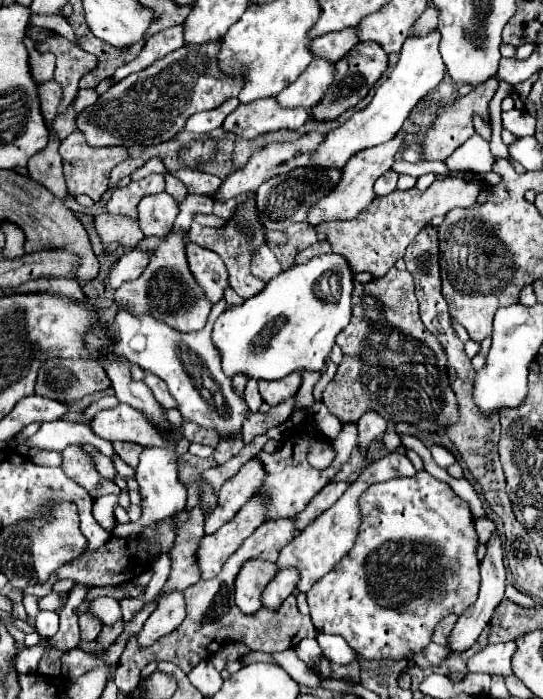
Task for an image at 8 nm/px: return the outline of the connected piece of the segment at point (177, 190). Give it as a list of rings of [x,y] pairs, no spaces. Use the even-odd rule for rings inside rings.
[[[169,171],[165,173],[165,181],[167,181],[167,187],[165,187],[165,191],[169,191],[169,195],[173,195],[173,197],[177,197],[179,201],[183,201],[183,197],[187,195],[187,189],[185,189],[185,185],[177,179],[177,177],[173,177]]]

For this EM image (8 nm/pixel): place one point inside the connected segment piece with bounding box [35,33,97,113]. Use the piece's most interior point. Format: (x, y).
(72, 63)

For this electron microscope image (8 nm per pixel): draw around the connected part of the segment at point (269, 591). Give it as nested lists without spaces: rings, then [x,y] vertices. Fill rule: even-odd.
[[[281,569],[271,581],[271,585],[267,585],[267,589],[263,591],[263,605],[277,609],[295,591],[297,583],[299,583],[299,569]]]

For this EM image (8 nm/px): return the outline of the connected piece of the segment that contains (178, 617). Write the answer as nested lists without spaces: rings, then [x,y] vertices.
[[[183,591],[165,593],[159,599],[157,609],[149,615],[143,629],[139,631],[139,645],[147,647],[159,637],[171,633],[173,629],[177,629],[179,623],[183,623],[185,615],[187,611],[185,611],[185,601],[183,601]]]

